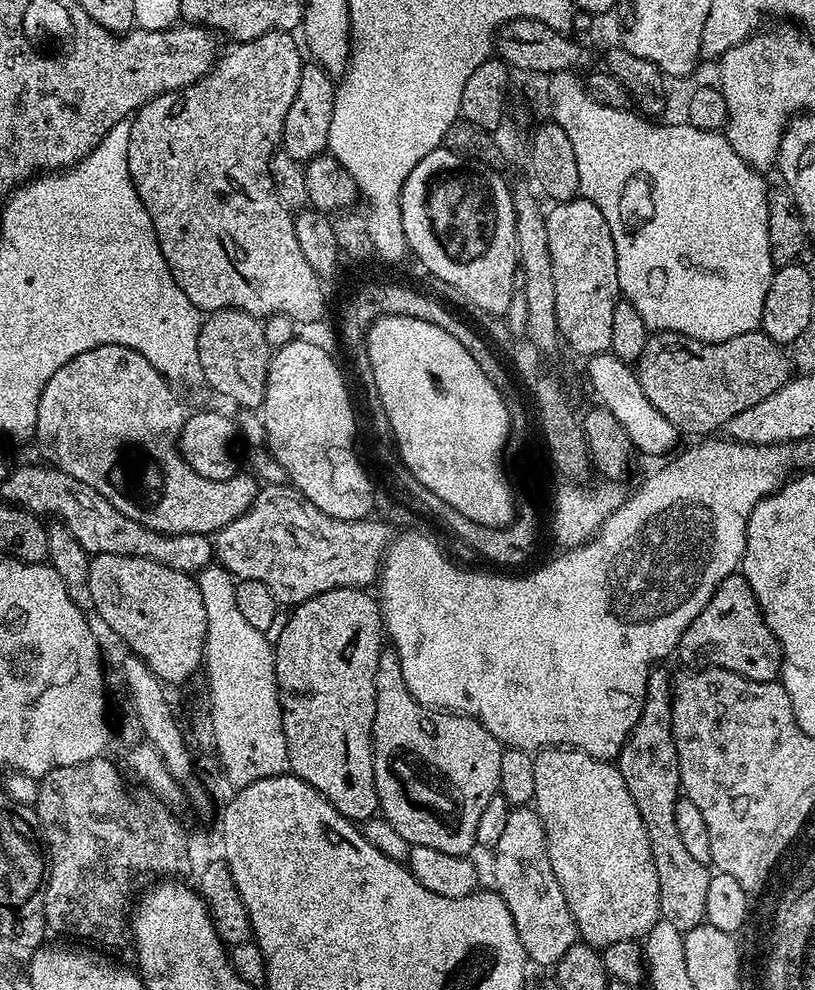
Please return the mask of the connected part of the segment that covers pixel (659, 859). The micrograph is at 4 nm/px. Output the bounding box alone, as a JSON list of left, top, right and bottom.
[618,666,713,933]

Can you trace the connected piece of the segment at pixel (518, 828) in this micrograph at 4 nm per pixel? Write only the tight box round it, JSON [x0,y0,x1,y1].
[494,806,578,969]

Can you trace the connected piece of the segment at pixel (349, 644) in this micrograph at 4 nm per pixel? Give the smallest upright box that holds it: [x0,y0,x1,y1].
[275,588,382,822]

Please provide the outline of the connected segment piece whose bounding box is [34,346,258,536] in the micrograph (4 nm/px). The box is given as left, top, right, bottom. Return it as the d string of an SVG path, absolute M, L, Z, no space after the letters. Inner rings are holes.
M98 346L94 350L86 350L86 354L78 354L78 358L66 362L66 366L62 366L62 370L58 370L58 374L54 374L54 378L50 378L50 382L46 382L46 390L42 390L42 394L38 398L38 418L34 429L36 448L45 456L43 459L51 467L59 468L78 479L79 482L93 487L98 494L110 502L111 506L116 507L127 518L134 519L150 530L164 532L166 535L198 534L208 536L220 532L226 526L230 526L230 522L234 522L234 518L238 518L250 508L258 491L258 480L252 474L246 474L246 476L237 474L231 476L229 480L211 480L202 478L202 474L194 474L194 470L184 461L184 455L180 453L178 441L186 419L186 411L184 412L183 402L176 397L175 390L177 391L157 368L150 366L150 362L146 362L146 358L142 358L142 354L138 354L126 346Z

